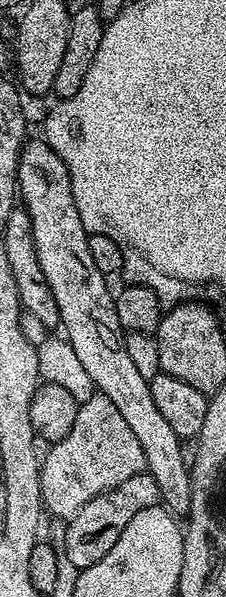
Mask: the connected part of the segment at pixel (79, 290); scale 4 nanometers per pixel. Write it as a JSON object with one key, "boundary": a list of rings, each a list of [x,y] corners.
{"boundary":[[[29,138],[20,148],[20,159],[16,163],[16,186],[23,210],[28,212],[34,233],[34,249],[38,257],[38,265],[42,265],[42,274],[46,277],[46,285],[50,285],[50,293],[54,293],[54,301],[58,301],[60,327],[63,338],[74,349],[82,369],[90,373],[93,388],[104,395],[122,413],[126,425],[138,437],[138,445],[142,445],[144,465],[147,474],[158,481],[158,489],[163,506],[177,517],[187,516],[192,500],[192,476],[186,461],[182,461],[182,445],[180,436],[170,429],[169,423],[162,417],[162,412],[154,406],[154,397],[150,397],[150,385],[142,373],[132,364],[130,353],[126,353],[124,344],[125,330],[118,321],[118,309],[113,288],[108,288],[109,280],[94,265],[93,254],[87,245],[88,231],[82,225],[82,217],[78,213],[78,205],[74,205],[74,189],[70,185],[70,175],[66,165],[54,153],[54,149],[43,138]]]}

